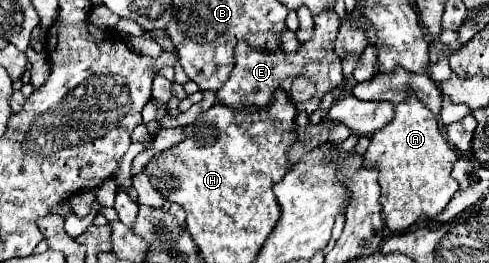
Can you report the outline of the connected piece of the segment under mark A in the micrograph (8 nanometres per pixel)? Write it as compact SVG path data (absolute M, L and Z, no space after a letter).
M410 91L408 97L394 107L394 119L388 125L384 125L384 129L378 129L376 133L372 133L370 145L366 151L366 161L364 161L364 167L376 167L380 171L380 179L378 179L380 203L382 203L382 211L384 211L384 221L390 231L402 233L402 231L410 229L412 225L416 225L420 221L420 217L424 217L424 215L434 217L448 205L448 201L458 191L458 183L450 175L456 159L458 159L458 155L452 149L452 145L448 143L448 139L444 137L436 117Z

